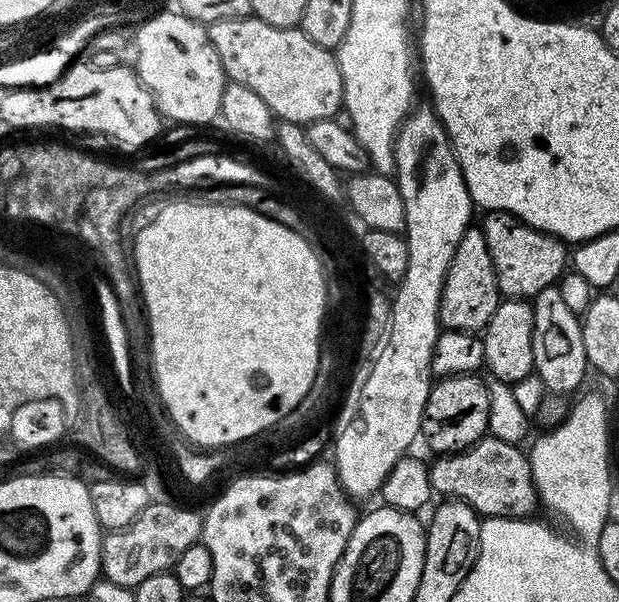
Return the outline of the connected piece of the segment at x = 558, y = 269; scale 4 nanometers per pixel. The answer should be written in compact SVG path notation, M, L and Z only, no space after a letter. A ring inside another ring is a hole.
M488 210L483 216L484 221L479 221L478 227L483 230L486 247L490 249L490 262L494 262L501 297L513 300L534 298L542 290L553 287L564 275L570 260L569 249L564 249L567 248L565 241L523 224L509 212Z

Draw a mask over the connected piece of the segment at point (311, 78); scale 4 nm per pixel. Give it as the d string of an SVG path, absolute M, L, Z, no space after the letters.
M235 16L225 20L215 20L207 25L210 42L218 52L227 79L233 84L250 86L266 106L270 106L273 117L285 124L307 126L319 120L331 120L344 102L342 74L335 55L329 49L318 46L299 27L279 28L255 18Z

